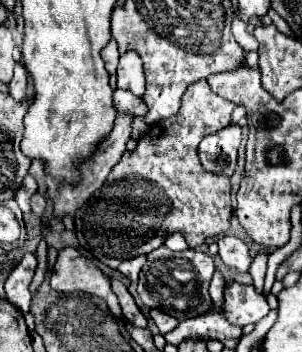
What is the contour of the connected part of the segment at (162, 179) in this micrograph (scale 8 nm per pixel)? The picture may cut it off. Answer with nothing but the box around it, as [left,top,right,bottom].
[74,80,234,268]

